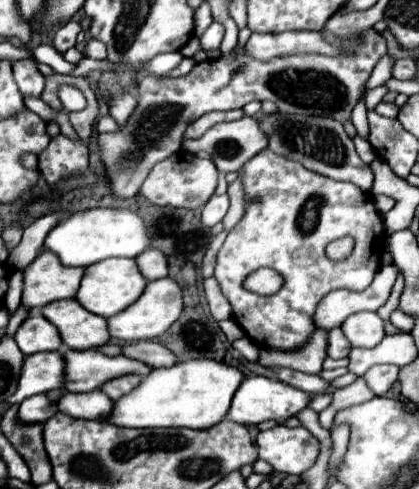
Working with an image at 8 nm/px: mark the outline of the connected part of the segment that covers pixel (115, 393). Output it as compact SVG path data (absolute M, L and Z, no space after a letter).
M123 375L123 377L113 379L113 381L109 381L107 385L103 385L101 391L105 391L113 401L117 401L117 399L123 397L125 393L133 391L139 383L141 383L141 377L139 377L139 375Z

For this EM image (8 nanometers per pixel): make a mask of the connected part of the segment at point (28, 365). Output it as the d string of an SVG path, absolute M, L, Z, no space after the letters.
M49 351L49 353L33 353L25 357L21 379L17 393L6 399L9 405L21 403L23 399L47 393L53 389L61 389L65 383L65 369L63 369L63 353Z

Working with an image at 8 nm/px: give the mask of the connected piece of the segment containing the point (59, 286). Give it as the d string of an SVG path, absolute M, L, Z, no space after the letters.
M43 251L35 261L23 269L23 299L21 303L29 309L43 307L57 299L71 299L79 291L83 269L69 269L57 261L55 253Z

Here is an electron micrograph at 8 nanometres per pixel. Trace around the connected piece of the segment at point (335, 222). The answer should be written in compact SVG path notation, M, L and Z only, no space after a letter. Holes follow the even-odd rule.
M269 149L255 155L251 161L243 167L243 187L245 195L249 199L245 217L229 231L215 265L215 277L221 285L223 295L229 299L233 307L233 319L237 325L243 327L249 339L267 345L267 349L279 349L279 351L293 351L307 343L307 339L315 331L313 313L317 303L333 289L365 289L371 281L377 269L381 267L381 255L385 251L385 227L383 217L375 209L371 193L365 193L357 189L353 183L345 181L333 181L329 177L321 177L309 169L305 169L297 161L289 161ZM341 237L353 237L355 249L345 261L331 261L325 255L327 243ZM259 267L271 267L279 275L283 275L285 283L279 293L271 297L255 295L247 289L243 289L243 281L249 273L253 273Z

